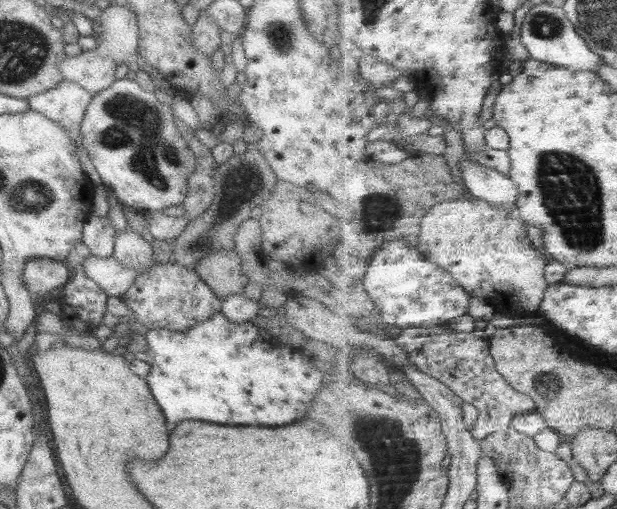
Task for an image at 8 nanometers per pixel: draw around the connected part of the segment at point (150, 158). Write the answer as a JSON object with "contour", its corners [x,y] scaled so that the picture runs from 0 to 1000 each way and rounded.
{"contour":[[[204,151],[188,155],[180,171],[170,173],[167,179],[160,179],[157,187],[149,189],[147,200],[144,200],[141,216],[138,216],[130,251],[133,289],[138,289],[144,301],[144,310],[164,350],[164,360],[175,365],[186,379],[190,389],[193,389],[193,397],[199,401],[199,407],[209,405],[225,418],[238,420],[241,417],[261,417],[274,407],[295,403],[298,399],[298,391],[303,387],[303,352],[323,336],[323,326],[314,299],[310,297],[310,291],[305,289],[305,279],[297,273],[293,261],[288,257],[280,228],[276,202],[258,198],[251,189],[251,181],[232,175],[219,157],[206,155]]]}

